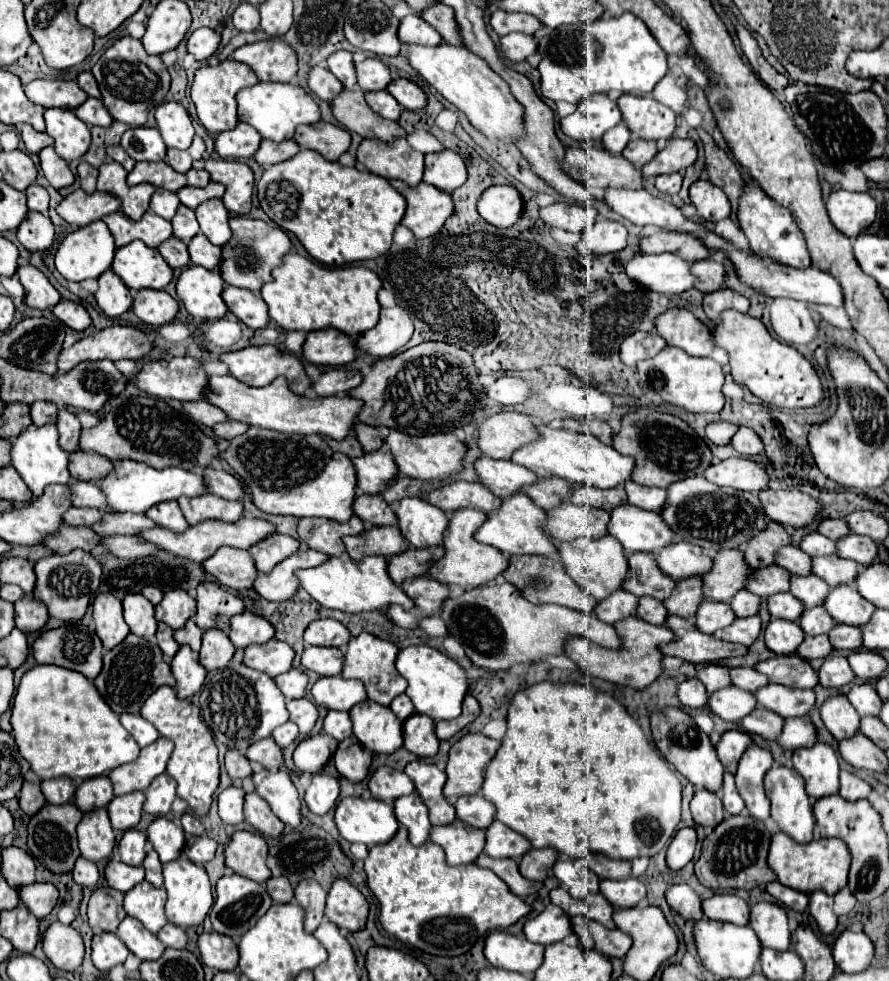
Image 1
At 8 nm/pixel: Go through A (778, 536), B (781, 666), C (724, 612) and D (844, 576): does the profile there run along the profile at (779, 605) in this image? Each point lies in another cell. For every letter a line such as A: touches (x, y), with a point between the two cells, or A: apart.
A: apart
B: apart
C: apart
D: apart

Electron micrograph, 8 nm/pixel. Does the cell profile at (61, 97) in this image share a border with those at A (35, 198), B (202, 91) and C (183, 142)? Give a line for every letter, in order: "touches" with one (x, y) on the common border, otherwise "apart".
A: apart
B: apart
C: apart

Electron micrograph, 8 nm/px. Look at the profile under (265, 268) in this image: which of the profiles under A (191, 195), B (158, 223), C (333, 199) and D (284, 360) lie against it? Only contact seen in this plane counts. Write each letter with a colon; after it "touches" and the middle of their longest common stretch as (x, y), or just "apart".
A: apart
B: apart
C: touches (284, 229)
D: apart

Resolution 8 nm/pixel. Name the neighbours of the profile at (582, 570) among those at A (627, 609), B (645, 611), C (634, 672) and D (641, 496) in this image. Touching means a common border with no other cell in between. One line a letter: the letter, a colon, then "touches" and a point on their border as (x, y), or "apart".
A: touches (609, 594)
B: apart
C: apart
D: apart

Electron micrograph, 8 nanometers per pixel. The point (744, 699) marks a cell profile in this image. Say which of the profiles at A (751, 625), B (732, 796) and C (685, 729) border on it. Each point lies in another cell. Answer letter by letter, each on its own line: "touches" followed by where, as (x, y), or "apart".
A: apart
B: apart
C: apart

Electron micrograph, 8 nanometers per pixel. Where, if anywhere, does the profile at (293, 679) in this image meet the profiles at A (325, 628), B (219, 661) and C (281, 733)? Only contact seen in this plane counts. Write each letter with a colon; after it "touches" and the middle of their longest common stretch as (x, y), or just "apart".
A: apart
B: apart
C: apart

